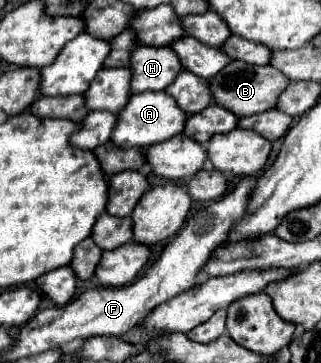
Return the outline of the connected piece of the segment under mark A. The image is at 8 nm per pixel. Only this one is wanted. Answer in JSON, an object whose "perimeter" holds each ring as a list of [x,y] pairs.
{"perimeter":[[[142,92],[130,96],[128,104],[118,112],[116,126],[112,128],[110,142],[118,148],[146,148],[150,144],[164,142],[182,132],[186,120],[186,112],[182,112],[174,98],[164,92]]]}

